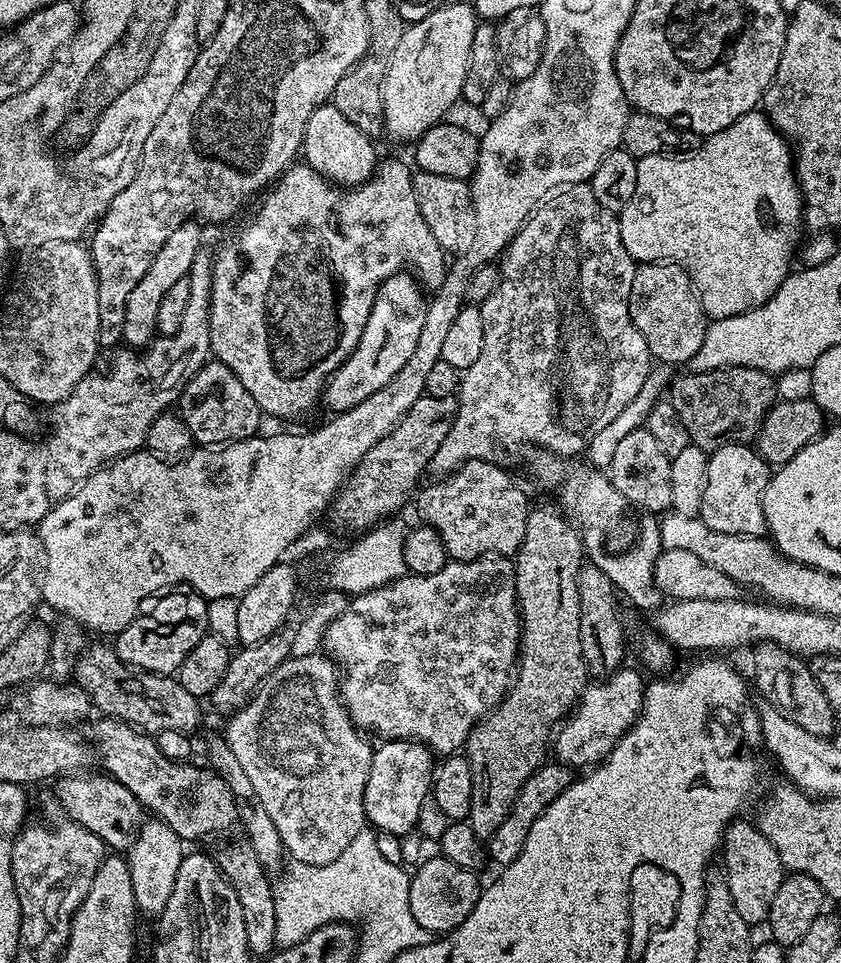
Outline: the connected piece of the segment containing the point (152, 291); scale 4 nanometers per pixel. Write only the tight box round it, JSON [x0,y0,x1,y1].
[122,222,202,350]

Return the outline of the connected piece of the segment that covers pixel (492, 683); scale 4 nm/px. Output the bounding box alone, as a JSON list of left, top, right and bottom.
[323,556,520,757]

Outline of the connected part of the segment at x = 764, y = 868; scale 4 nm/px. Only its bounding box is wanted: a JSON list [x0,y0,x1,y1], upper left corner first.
[722,818,786,926]

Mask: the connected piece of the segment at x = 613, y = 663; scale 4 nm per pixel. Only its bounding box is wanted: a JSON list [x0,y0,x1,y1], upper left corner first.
[578,562,624,678]

